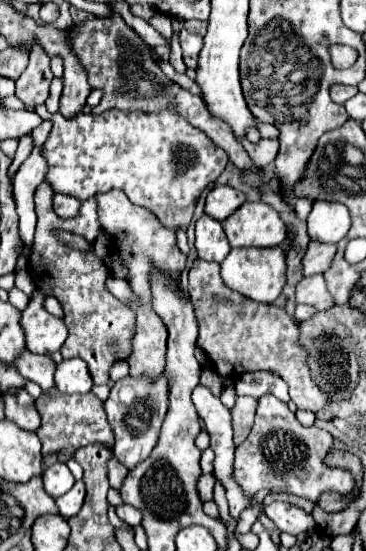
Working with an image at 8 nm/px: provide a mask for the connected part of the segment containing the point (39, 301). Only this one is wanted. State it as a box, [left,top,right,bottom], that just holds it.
[21,293,67,355]

